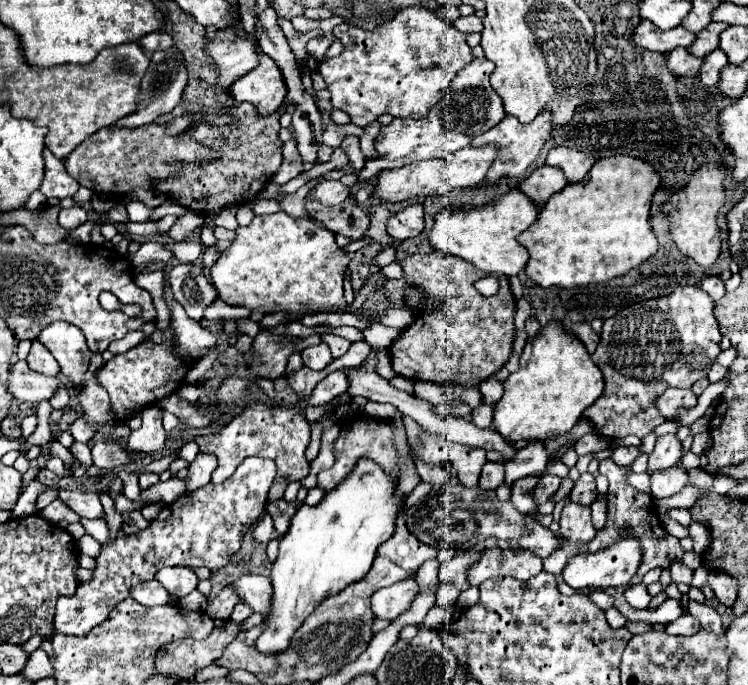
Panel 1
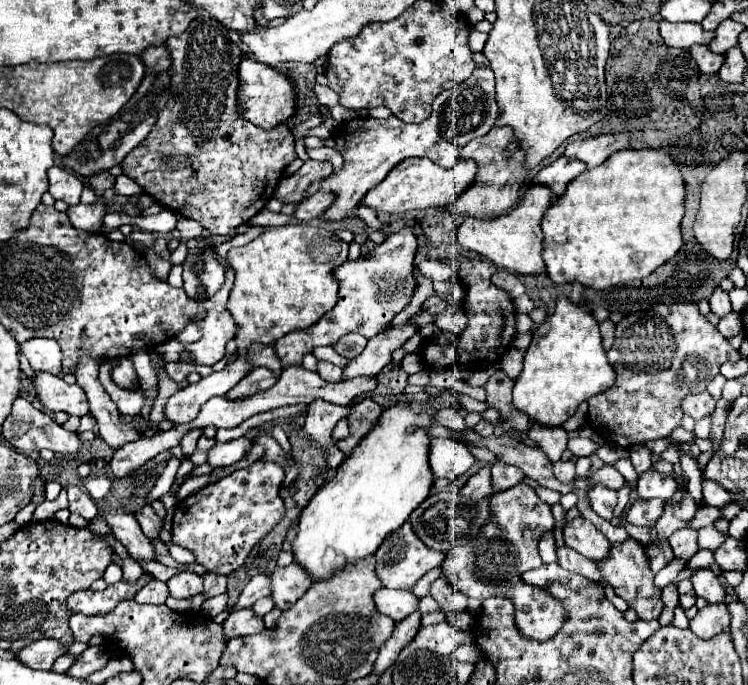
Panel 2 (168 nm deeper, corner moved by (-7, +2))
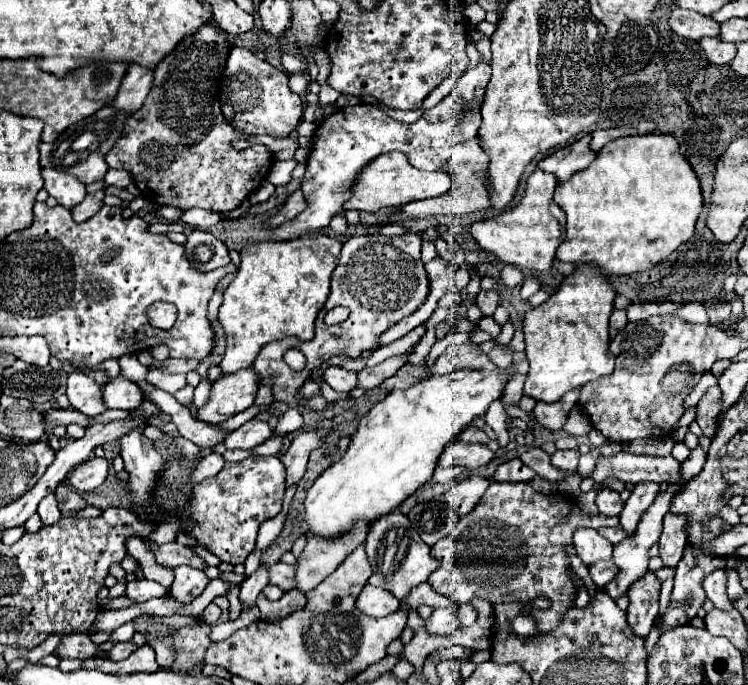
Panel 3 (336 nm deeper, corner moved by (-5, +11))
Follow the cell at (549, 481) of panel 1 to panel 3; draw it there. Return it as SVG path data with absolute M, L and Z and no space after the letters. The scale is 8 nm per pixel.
M571 449L571 451L555 451L551 455L551 463L563 471L575 471L577 469L577 461L579 461L579 451Z

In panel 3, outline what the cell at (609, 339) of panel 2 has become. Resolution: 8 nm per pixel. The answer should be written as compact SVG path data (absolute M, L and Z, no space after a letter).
M615 309L615 311L611 313L611 319L609 319L609 335L615 337L617 331L621 331L625 325L627 325L627 315L625 315L625 311L617 311L617 309Z

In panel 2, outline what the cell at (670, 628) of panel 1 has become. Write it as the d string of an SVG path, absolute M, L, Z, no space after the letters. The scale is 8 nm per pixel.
M705 606L697 612L697 616L691 620L691 630L699 638L713 638L721 632L731 630L731 614L727 606Z

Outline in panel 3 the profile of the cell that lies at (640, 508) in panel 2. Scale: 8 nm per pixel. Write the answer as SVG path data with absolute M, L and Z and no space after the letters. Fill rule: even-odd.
M491 483L489 489L485 491L485 495L481 497L481 501L477 503L477 507L473 509L473 513L467 513L455 527L453 533L449 533L445 539L441 539L437 545L431 547L431 555L441 563L437 571L433 571L433 575L427 579L427 583L431 587L435 587L435 591L439 591L441 595L449 597L455 603L467 603L473 597L483 597L491 603L521 603L521 615L527 615L535 621L535 629L537 633L549 633L553 629L557 629L557 625L561 623L561 617L565 617L565 613L569 609L575 607L575 599L577 599L577 589L573 589L573 581L567 575L567 565L569 565L569 557L563 553L563 547L567 543L571 543L573 539L573 531L577 527L617 527L619 525L619 517L605 517L605 515L585 515L579 511L577 503L562 494L544 495L537 493L529 483L517 483L517 485L509 485L509 483ZM537 597L547 597L551 601L551 605L547 609L533 609L531 603Z

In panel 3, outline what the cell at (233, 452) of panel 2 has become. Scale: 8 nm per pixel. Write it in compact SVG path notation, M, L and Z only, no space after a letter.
M251 419L245 425L241 425L239 429L227 433L223 445L227 449L253 449L253 447L261 445L263 441L267 441L271 435L273 435L273 431L265 421Z

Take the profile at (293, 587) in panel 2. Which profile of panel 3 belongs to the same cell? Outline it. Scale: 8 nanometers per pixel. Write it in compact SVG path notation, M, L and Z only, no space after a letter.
M359 523L351 533L339 539L307 537L307 545L295 563L297 589L303 593L315 589L317 583L321 583L329 573L333 573L333 569L339 567L339 563L349 555L349 551L353 551L365 541L367 531L369 525Z

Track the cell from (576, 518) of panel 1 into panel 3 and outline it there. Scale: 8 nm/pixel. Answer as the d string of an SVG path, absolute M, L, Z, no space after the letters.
M579 527L573 533L573 545L585 565L591 565L599 559L609 559L613 551L613 545L605 541L605 537L601 537L597 529L589 529L589 527Z

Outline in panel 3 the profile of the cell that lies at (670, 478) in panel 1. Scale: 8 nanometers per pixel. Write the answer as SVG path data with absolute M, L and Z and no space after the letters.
M667 513L663 519L663 533L659 537L659 549L661 549L661 559L665 561L665 567L675 567L679 559L683 557L683 549L687 545L685 541L685 521L683 515L673 515Z

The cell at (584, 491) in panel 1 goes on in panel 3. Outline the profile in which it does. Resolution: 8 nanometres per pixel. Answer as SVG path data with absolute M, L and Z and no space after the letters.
M609 487L597 489L595 505L597 505L599 513L603 513L603 515L619 515L623 509L623 501L619 499L619 493Z

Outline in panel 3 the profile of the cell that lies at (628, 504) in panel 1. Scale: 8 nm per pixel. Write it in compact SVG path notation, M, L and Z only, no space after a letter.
M647 571L627 591L627 597L629 597L627 621L633 633L639 637L647 637L659 613L659 587L661 587L659 577L653 571Z

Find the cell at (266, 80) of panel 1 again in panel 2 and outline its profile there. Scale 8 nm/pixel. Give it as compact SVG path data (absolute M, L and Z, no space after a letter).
M241 60L239 64L239 118L253 122L259 128L273 128L287 122L295 114L295 88L279 70L259 64L257 60Z

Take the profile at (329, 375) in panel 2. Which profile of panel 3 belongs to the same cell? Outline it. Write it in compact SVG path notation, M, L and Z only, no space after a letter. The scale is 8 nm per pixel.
M329 365L323 373L323 379L339 393L349 393L357 385L357 375L339 365Z

